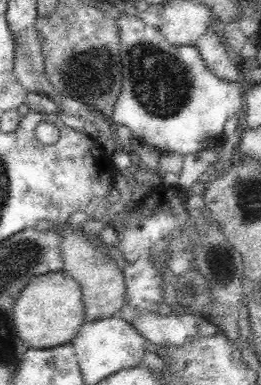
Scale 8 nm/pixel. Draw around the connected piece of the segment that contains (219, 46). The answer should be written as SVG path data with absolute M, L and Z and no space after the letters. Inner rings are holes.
M213 22L207 27L202 37L195 43L196 49L202 56L205 66L223 82L238 82L242 76L237 69L238 63L231 61L227 55L227 47L217 37Z

